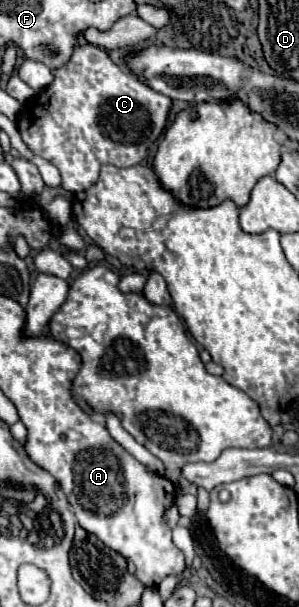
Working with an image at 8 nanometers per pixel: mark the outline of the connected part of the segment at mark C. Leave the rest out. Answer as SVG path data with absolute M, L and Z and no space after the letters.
M89 43L77 45L71 55L71 63L67 63L67 67L55 69L53 75L55 81L41 95L37 95L25 105L23 115L19 117L19 131L33 153L59 167L63 177L63 189L71 193L89 189L97 183L99 169L105 163L117 167L131 167L143 161L149 145L159 139L167 125L169 109L173 107L173 101L169 97L153 91L135 75L121 71L103 49Z

